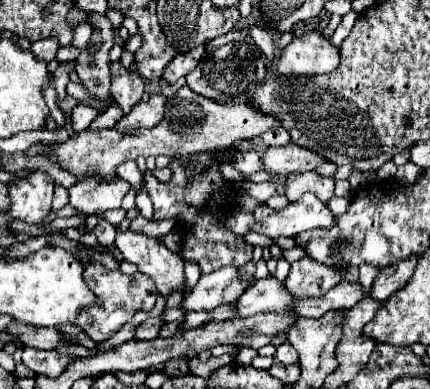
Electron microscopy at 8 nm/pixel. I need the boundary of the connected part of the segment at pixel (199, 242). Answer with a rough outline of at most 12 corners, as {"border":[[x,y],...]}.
{"border":[[223,158],[173,160],[145,184],[155,220],[175,220],[181,256],[203,274],[251,262],[223,222],[235,198]]}

